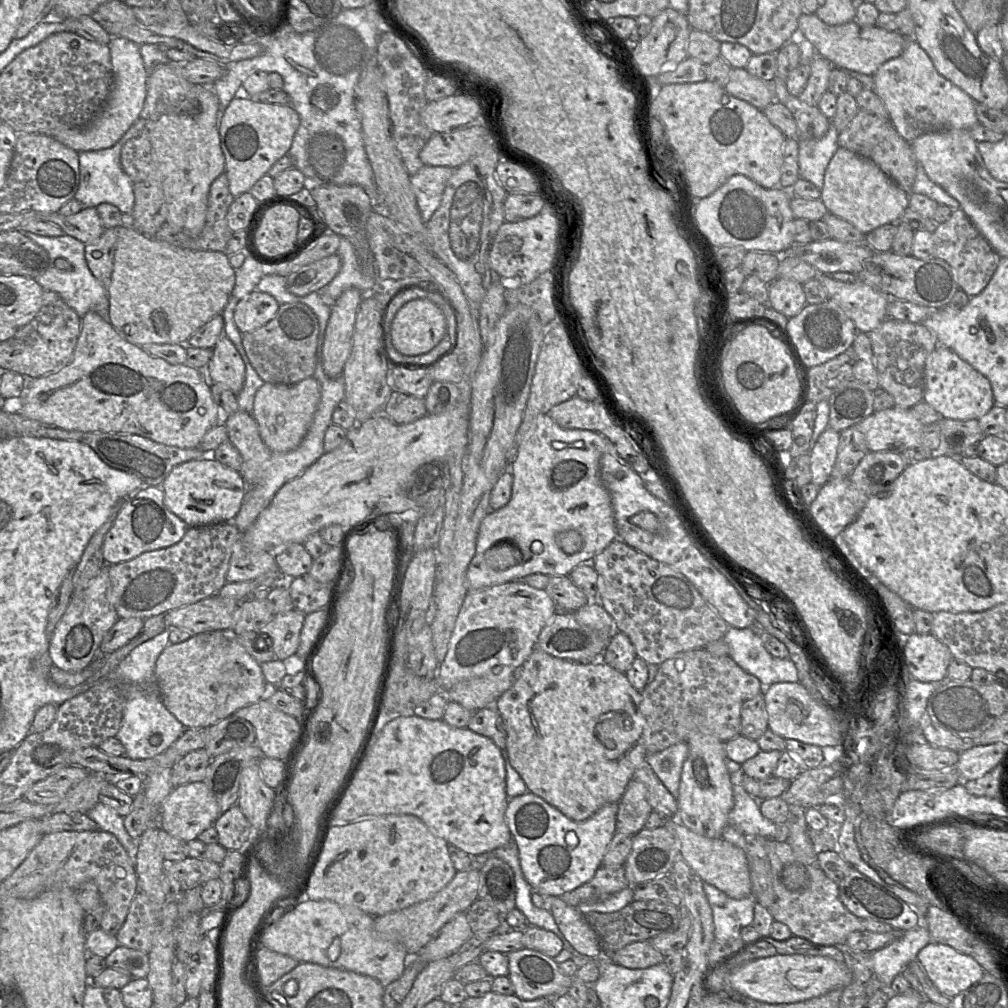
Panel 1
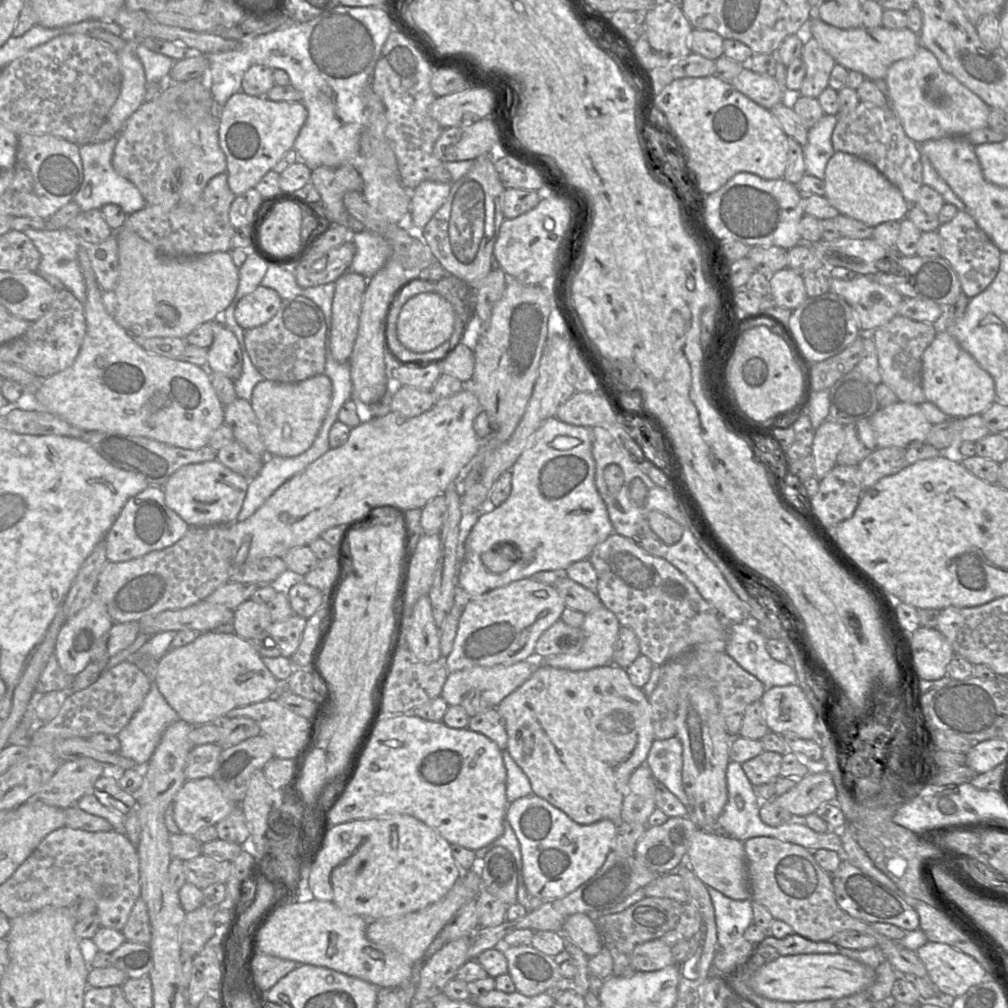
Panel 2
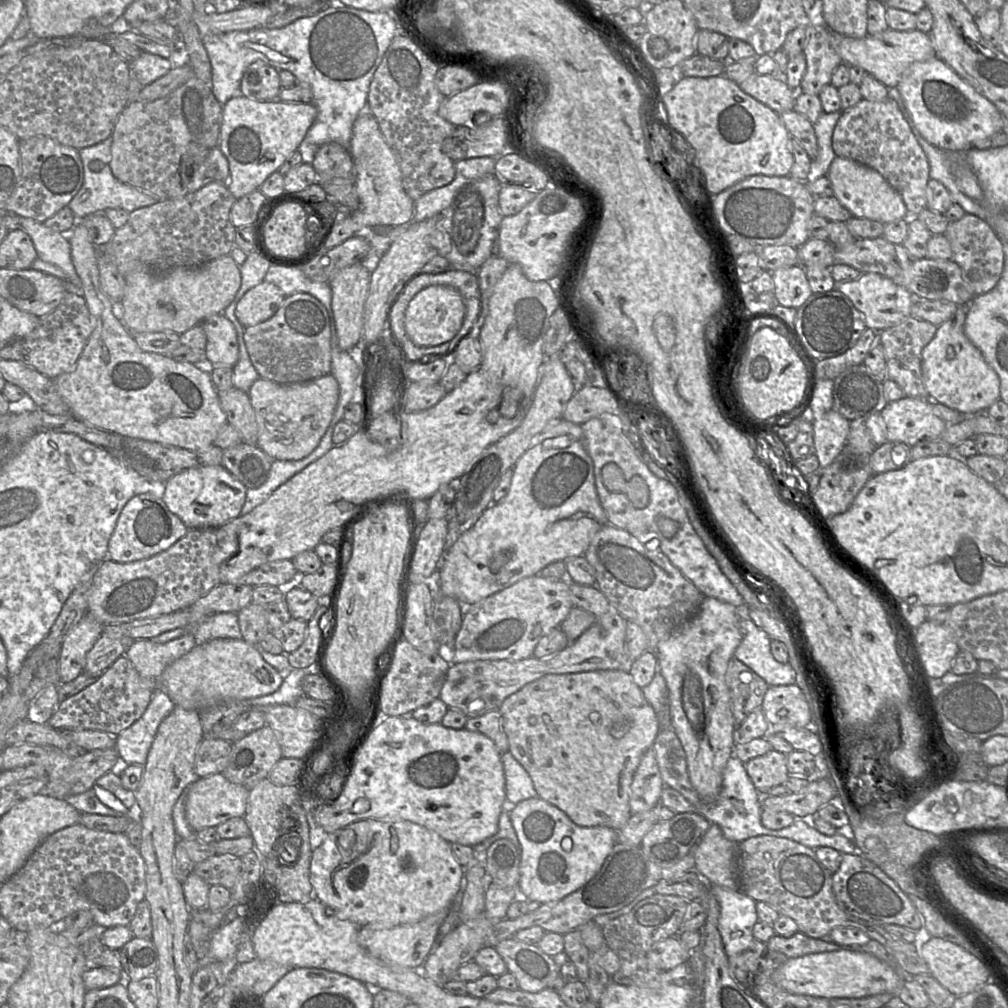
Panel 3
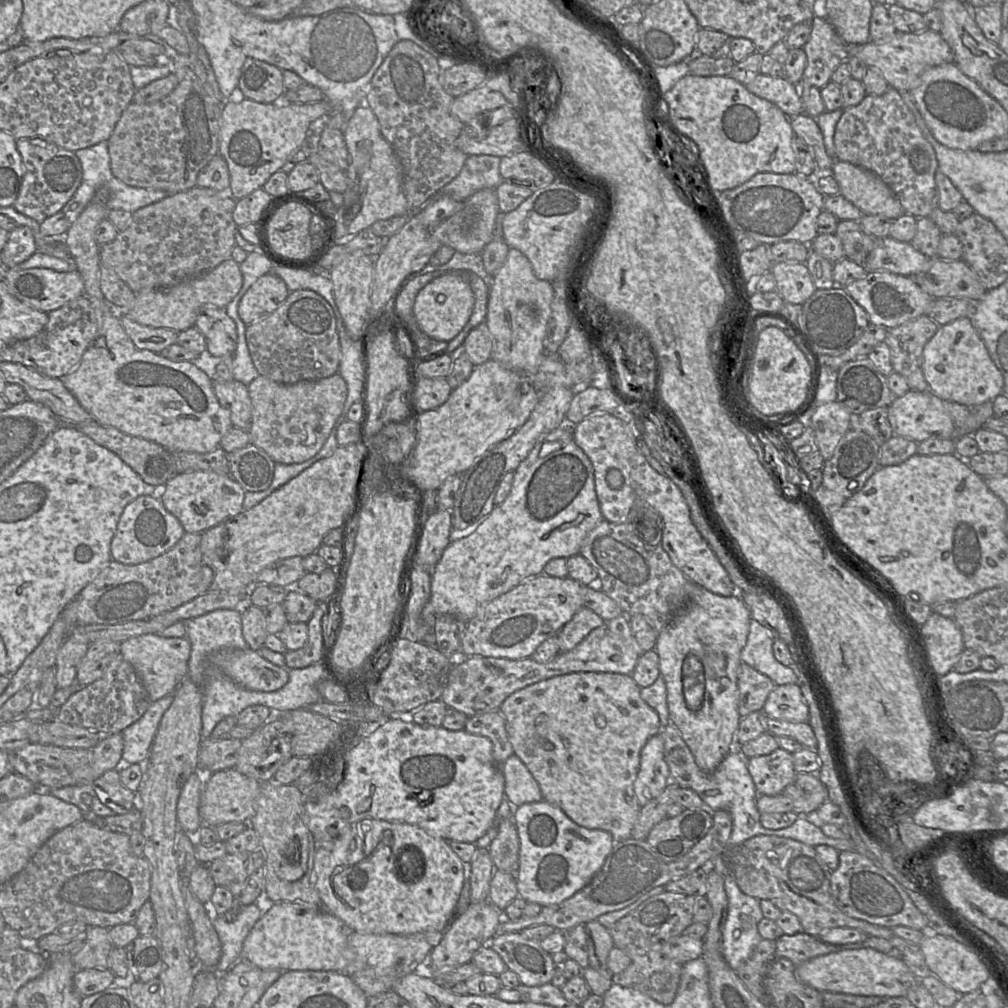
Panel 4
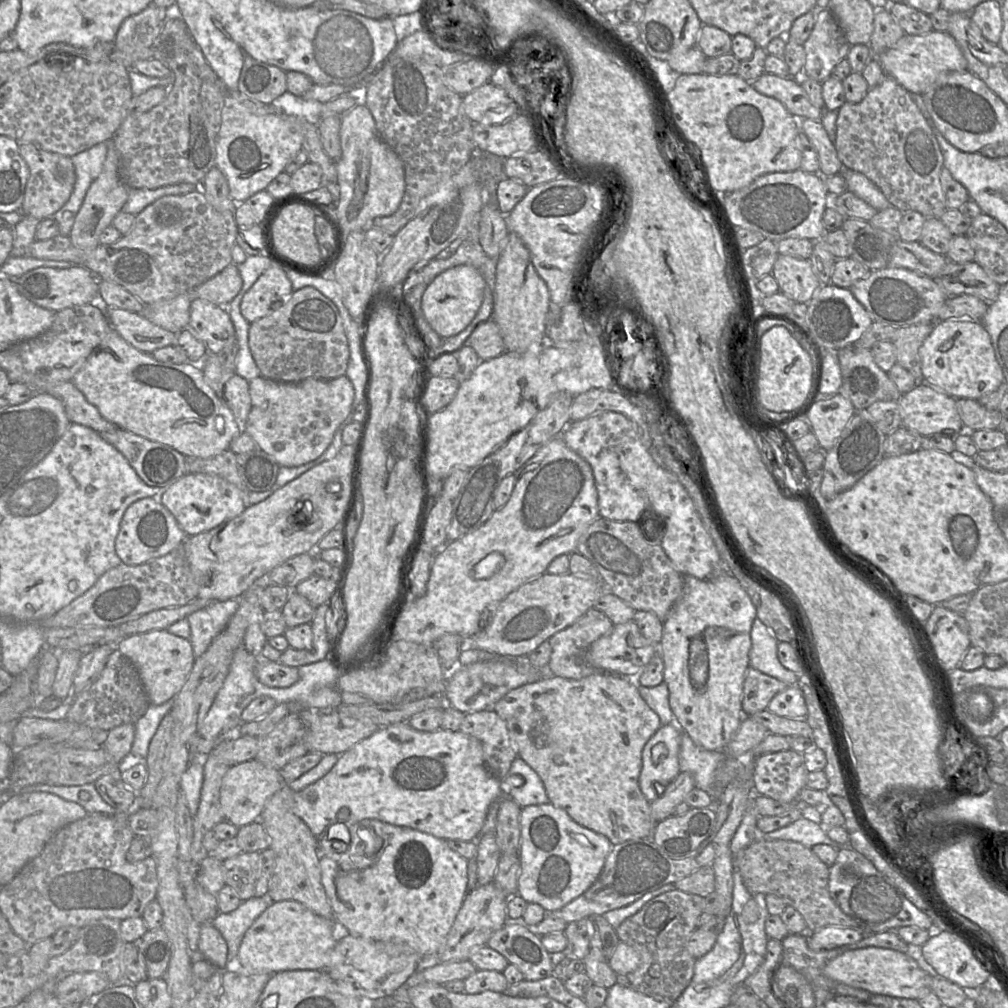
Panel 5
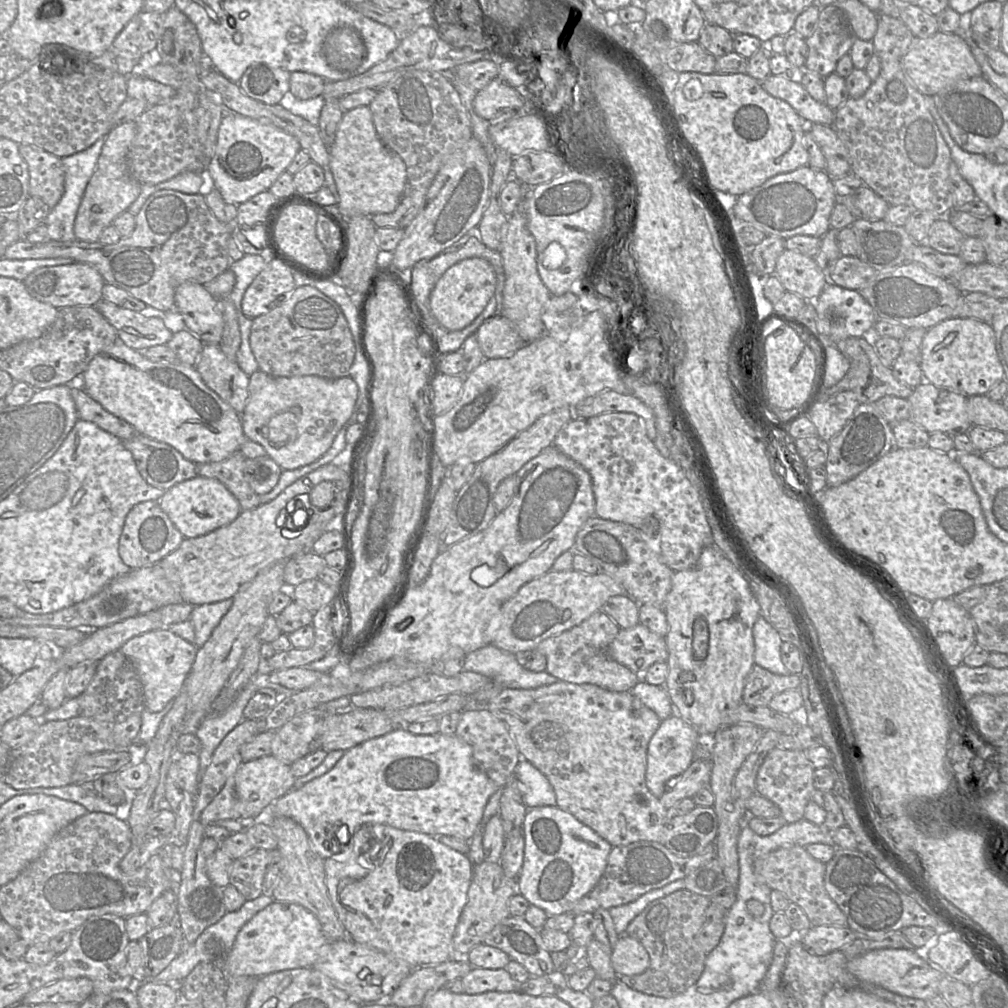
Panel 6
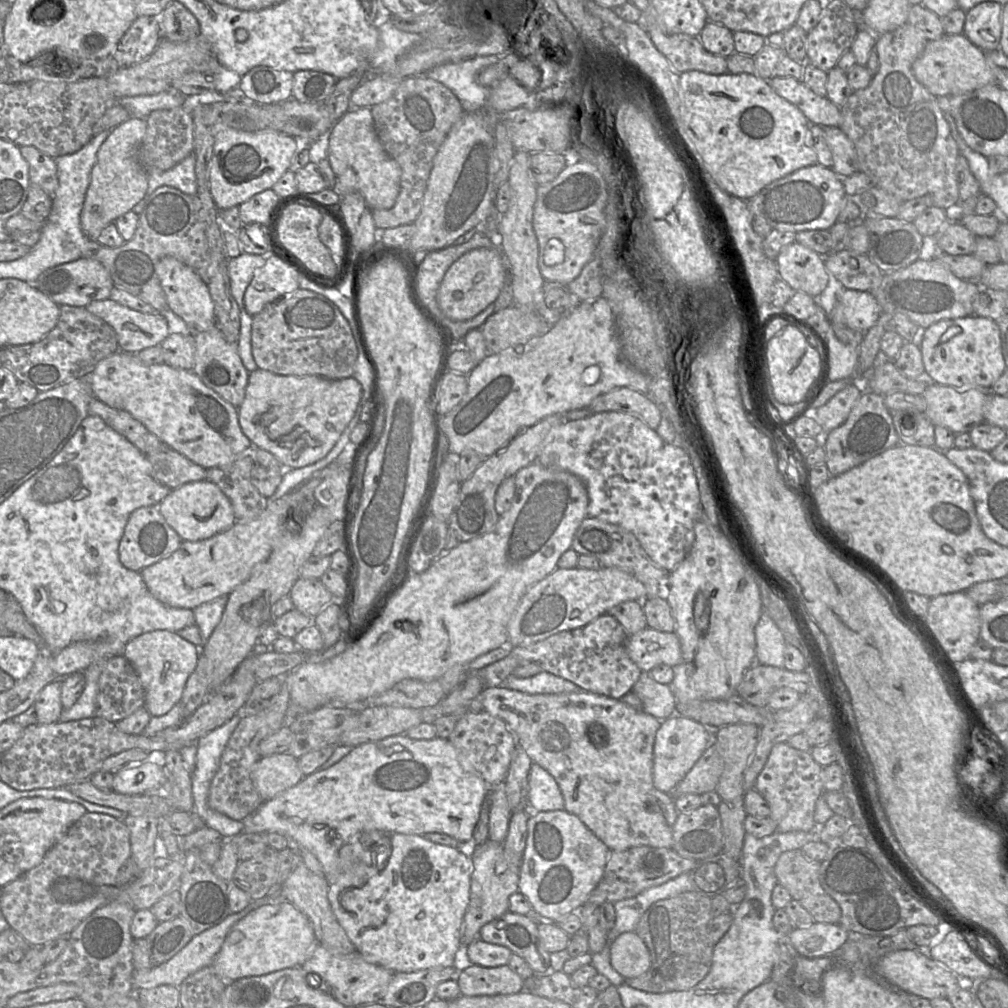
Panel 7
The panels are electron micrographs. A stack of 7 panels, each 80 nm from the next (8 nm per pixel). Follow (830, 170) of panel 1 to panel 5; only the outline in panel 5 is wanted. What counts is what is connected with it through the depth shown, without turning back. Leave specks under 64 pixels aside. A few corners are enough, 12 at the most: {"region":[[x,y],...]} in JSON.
{"region":[[848,168],[839,174],[849,192],[877,211],[892,206],[864,174]]}

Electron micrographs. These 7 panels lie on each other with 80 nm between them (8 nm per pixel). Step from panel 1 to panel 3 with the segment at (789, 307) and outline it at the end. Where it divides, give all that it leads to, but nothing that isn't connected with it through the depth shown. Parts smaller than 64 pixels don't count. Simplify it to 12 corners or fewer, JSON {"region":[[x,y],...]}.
{"region":[[805,268],[771,272],[776,303],[799,308],[813,293]]}

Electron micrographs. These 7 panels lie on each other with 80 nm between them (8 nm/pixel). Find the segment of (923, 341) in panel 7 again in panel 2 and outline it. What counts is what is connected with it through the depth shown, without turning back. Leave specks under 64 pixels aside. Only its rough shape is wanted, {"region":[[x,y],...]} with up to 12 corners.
{"region":[[962,292],[932,323],[922,357],[926,400],[949,418],[996,401],[992,376],[947,330],[963,316]]}

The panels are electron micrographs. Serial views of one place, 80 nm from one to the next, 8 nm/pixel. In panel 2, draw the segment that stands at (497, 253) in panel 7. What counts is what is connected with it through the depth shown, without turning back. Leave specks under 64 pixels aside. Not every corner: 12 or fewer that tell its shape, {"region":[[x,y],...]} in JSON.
{"region":[[437,293],[409,299],[397,339],[414,353],[450,339],[453,306]]}

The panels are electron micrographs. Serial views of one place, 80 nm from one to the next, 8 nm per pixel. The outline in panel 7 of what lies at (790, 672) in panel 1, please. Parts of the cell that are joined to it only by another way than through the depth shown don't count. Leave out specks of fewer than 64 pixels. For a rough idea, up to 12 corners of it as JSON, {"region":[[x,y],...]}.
{"region":[[764,610],[755,626],[757,664],[784,668],[786,642]]}

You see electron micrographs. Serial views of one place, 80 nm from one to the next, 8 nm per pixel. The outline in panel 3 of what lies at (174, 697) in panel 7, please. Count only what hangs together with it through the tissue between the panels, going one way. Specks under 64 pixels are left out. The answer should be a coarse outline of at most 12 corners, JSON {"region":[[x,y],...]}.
{"region":[[188,631],[163,644],[135,640],[125,656],[159,682],[166,667],[195,646]]}

